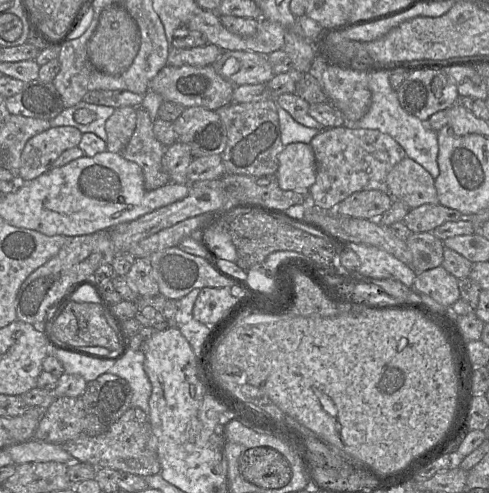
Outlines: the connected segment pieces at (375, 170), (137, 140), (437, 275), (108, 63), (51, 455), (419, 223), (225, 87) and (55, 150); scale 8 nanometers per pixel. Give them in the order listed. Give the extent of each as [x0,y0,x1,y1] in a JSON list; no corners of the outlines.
[[308,126,407,210],[121,107,170,191],[411,265,460,307],[87,4,140,75],[3,438,75,465],[404,204,466,233],[148,65,234,111],[18,126,82,182]]

